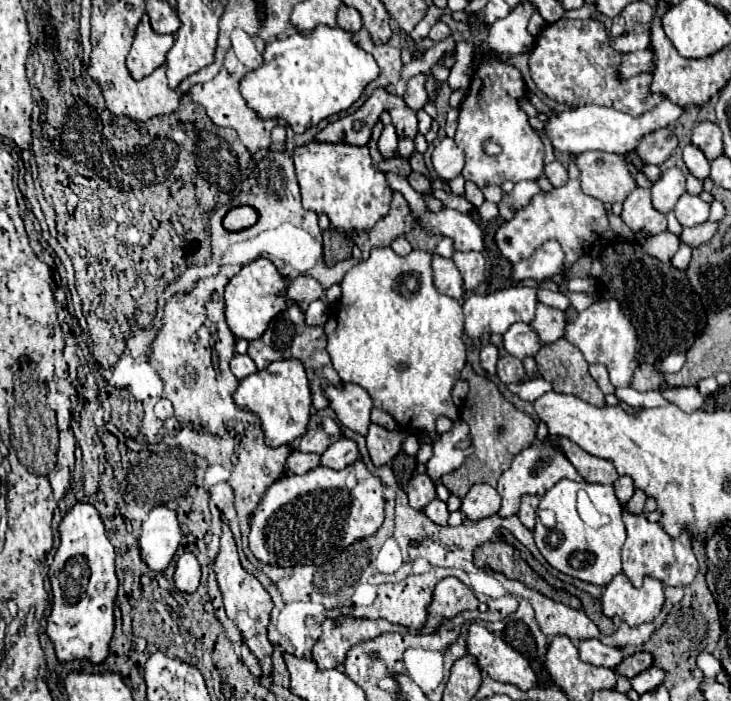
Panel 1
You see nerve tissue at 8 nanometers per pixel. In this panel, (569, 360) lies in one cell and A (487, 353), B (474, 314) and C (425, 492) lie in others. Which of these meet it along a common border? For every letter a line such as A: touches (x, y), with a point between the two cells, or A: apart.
A: apart
B: apart
C: apart

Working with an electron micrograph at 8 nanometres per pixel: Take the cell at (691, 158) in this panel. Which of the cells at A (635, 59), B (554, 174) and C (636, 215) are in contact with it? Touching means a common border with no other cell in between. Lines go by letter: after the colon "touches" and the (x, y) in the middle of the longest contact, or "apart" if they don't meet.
A: apart
B: apart
C: apart

